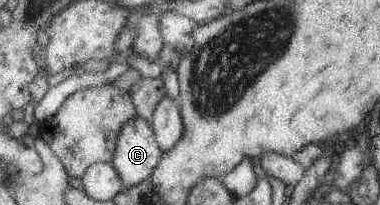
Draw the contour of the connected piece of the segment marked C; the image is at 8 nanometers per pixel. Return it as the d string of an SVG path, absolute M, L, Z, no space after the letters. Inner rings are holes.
M136 116L133 120L127 121L121 129L117 141L117 151L111 162L121 175L126 187L131 188L150 178L152 172L158 167L158 164L161 163L162 156L164 155L165 152L157 142L157 137L151 122L140 116Z

